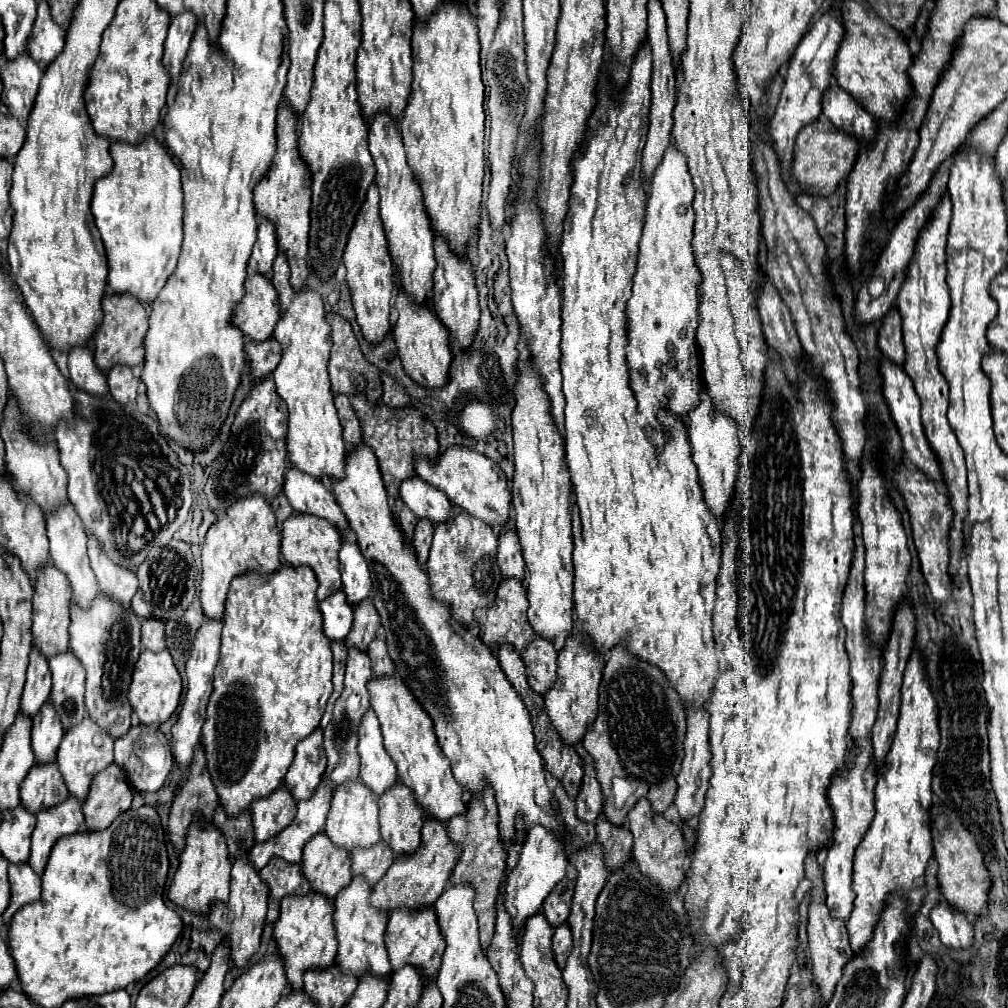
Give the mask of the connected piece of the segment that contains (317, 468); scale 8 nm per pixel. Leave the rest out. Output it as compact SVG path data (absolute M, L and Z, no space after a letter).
M279 254L273 264L273 286L279 292L283 316L275 326L273 338L283 348L283 358L273 372L277 394L289 408L289 430L287 430L287 452L289 462L315 476L343 478L345 472L345 442L341 436L341 422L333 404L331 382L327 374L327 362L331 354L331 326L325 320L325 304L321 294L311 288L295 290L289 286L287 254Z

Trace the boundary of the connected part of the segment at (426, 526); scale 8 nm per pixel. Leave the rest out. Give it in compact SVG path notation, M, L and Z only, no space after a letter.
M421 518L417 522L415 536L413 536L413 548L417 552L417 558L419 558L421 566L425 566L425 562L427 562L429 548L431 548L431 538L433 538L433 524L431 524L431 520Z

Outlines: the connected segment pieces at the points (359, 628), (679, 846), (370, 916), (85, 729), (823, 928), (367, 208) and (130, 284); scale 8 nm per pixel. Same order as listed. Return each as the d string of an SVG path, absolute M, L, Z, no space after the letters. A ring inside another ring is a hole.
M365 598L363 604L353 608L353 612L355 612L355 622L353 622L353 628L351 628L345 644L367 650L369 642L377 636L377 630L381 628L379 612L373 608L371 598Z
M647 798L637 800L637 804L627 814L627 820L633 832L633 858L637 860L639 870L649 876L655 884L659 884L665 892L677 890L685 878L687 864L687 848L679 826L675 826L675 822L667 820L663 814L655 814Z
M353 876L351 884L345 886L335 898L335 930L337 930L337 940L339 940L335 962L341 966L343 972L355 974L355 976L363 976L365 972L373 972L377 976L391 974L391 964L387 958L385 942L383 942L389 912L375 910L369 904L371 890L373 888L365 878Z
M85 718L79 726L65 732L65 736L59 744L59 750L57 750L57 766L59 766L59 772L65 780L65 786L67 786L69 794L81 802L85 802L85 798L87 798L89 784L91 784L93 776L101 768L109 766L111 762L113 762L113 740L105 730L95 726L89 718Z
M813 850L807 856L805 862L805 878L813 884L811 888L811 902L809 902L809 920L807 920L807 936L809 936L809 958L813 962L813 974L815 974L815 982L819 982L821 988L821 996L823 1002L827 1004L833 996L835 984L841 978L841 970L843 966L851 960L853 950L849 946L849 934L845 928L843 920L835 920L831 918L831 910L825 904L825 894L823 894L823 870L821 870L821 862L819 862L821 854L819 850Z
M371 184L367 198L355 218L355 224L351 228L343 262L347 268L347 284L351 288L353 296L353 308L357 312L357 322L365 334L367 340L379 342L389 330L389 308L391 308L391 294L395 290L393 284L393 272L395 266L389 256L389 246L383 230L383 220L379 218L379 192L377 186Z
M147 134L137 144L115 142L109 148L115 168L109 176L97 180L93 190L91 212L95 224L101 232L109 260L109 278L107 284L115 292L129 292L141 302L153 302L159 290L165 286L167 278L177 266L183 240L183 190L181 190L181 170L173 162L171 154L163 144L157 142L153 134Z

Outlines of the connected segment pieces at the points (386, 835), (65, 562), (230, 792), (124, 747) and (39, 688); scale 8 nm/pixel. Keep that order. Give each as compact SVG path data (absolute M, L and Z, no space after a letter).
M399 780L387 794L379 796L379 822L381 838L393 848L397 856L409 854L421 842L423 808L415 802L413 790Z
M63 506L59 508L55 514L47 516L47 536L49 536L49 544L51 544L51 560L53 560L53 566L59 568L69 584L71 584L71 590L73 590L73 596L71 596L71 602L75 606L83 606L83 610L87 610L87 606L91 606L91 602L95 600L95 594L99 592L99 586L97 586L97 580L95 580L95 574L89 566L89 558L87 558L87 534L85 534L85 528L83 528L83 522L81 518L75 514L73 506Z
M287 562L271 574L259 574L259 572L251 570L251 572L239 574L231 582L231 590L229 590L227 602L225 602L225 626L221 632L221 658L215 668L213 692L209 698L207 720L203 724L203 736L201 736L201 742L205 746L205 754L207 754L207 768L211 772L213 782L215 782L219 802L225 806L229 816L237 816L239 812L247 810L255 798L269 796L275 788L281 786L281 782L287 774L287 768L293 762L295 744L299 742L299 738L309 736L319 726L321 716L325 712L325 704L333 692L333 684L331 684L331 680L333 680L333 652L331 652L331 642L327 642L327 636L323 634L323 616L319 614L319 602L315 598L315 590L317 590L317 582L315 582L315 574L311 574L311 568L309 566L287 566Z
M143 724L133 726L127 736L115 740L115 762L127 770L127 782L137 792L157 792L165 784L173 768L171 746L167 738L161 734L159 728Z
M31 650L29 654L29 668L27 668L27 682L21 696L21 714L33 718L39 708L47 702L51 692L51 674L47 660L37 652Z

